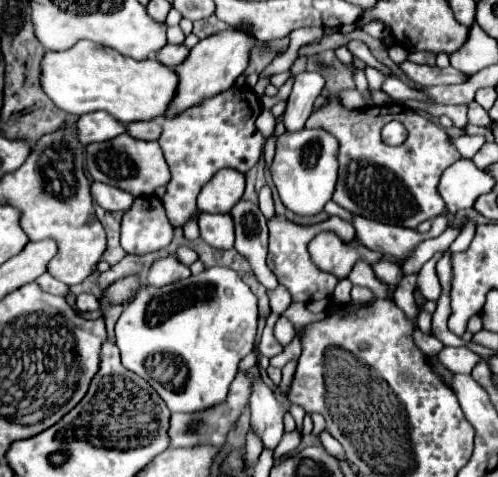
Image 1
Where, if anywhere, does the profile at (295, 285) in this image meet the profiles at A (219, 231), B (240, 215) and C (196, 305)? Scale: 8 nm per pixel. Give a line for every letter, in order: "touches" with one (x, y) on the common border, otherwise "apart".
A: apart
B: touches (267, 254)
C: apart

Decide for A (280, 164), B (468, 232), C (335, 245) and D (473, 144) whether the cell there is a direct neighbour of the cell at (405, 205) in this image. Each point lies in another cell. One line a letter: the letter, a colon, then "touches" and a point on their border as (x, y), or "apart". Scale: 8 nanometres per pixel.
A: touches (337, 152)
B: apart
C: apart
D: touches (455, 147)

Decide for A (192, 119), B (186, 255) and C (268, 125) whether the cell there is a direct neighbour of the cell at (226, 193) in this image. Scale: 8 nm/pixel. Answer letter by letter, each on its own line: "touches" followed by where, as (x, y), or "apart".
A: touches (211, 179)
B: apart
C: apart

